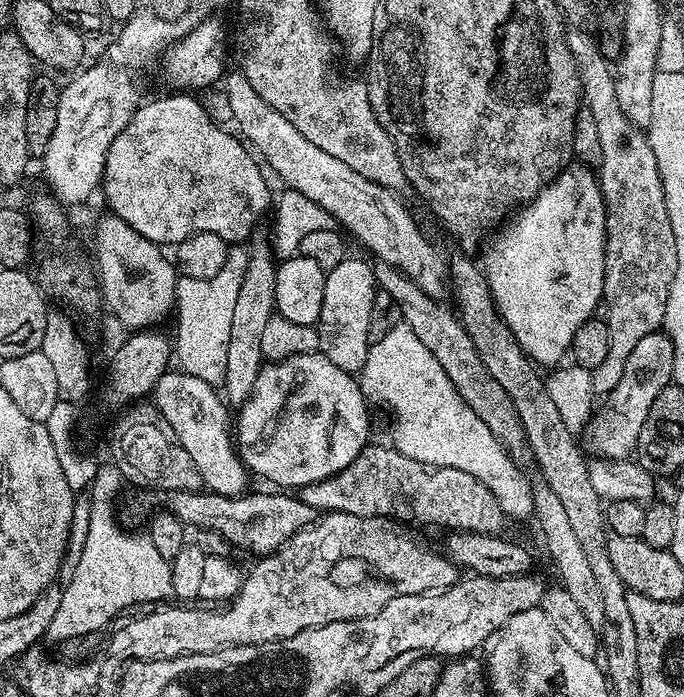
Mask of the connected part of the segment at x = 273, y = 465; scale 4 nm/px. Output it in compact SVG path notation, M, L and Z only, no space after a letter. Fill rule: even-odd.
M319 350L310 354L298 354L291 356L285 360L274 360L265 363L260 369L256 381L254 382L254 390L252 395L244 399L244 403L239 405L237 414L234 416L234 443L238 449L241 460L245 468L253 477L261 476L264 480L269 480L269 485L275 486L280 490L299 490L310 486L314 482L322 482L326 478L330 478L338 472L344 470L346 466L350 466L350 462L354 462L354 458L358 458L358 454L369 443L368 437L368 407L369 401L366 399L363 390L360 388L360 381L353 373L339 369L338 366L330 362Z

